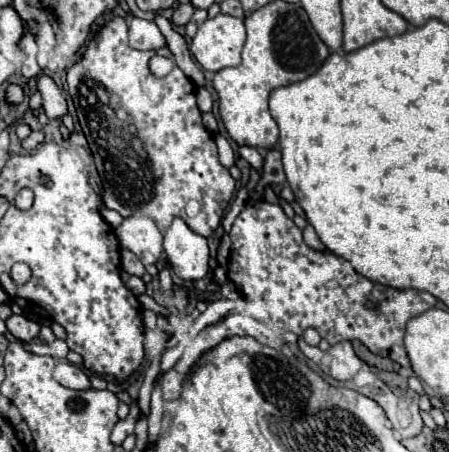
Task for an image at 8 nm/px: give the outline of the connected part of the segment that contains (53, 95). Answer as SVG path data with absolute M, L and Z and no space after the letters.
M40 74L36 78L36 84L38 84L38 90L42 92L42 98L44 98L44 112L50 120L60 120L68 114L68 104L66 104L66 98L62 96L60 88L54 84L54 80L46 74Z

